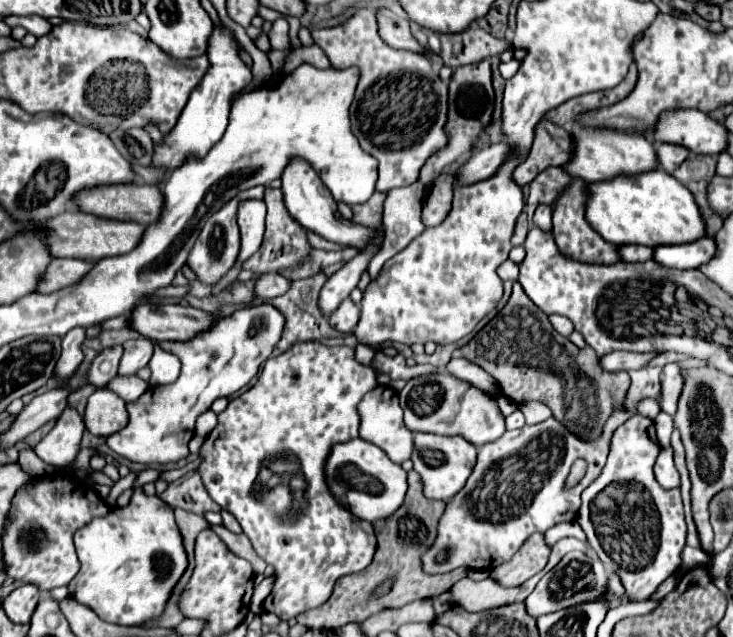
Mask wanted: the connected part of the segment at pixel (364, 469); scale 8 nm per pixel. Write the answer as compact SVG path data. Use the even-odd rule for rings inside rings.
M364 439L336 443L330 449L324 471L326 471L326 485L330 487L334 499L338 499L338 503L358 519L370 523L386 519L404 503L404 495L408 489L406 471L400 465L392 463L380 447Z

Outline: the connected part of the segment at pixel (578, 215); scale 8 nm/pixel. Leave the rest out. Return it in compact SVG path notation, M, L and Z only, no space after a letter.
M574 179L572 185L564 191L564 195L558 199L556 209L554 209L554 237L562 253L578 259L578 261L588 261L588 263L616 263L620 261L618 249L614 249L614 243L604 241L598 233L592 231L584 217L584 205L586 205L586 183L580 179Z

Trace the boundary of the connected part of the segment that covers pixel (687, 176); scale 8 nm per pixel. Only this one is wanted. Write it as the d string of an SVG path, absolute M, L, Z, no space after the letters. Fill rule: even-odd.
M694 155L682 163L674 172L674 177L681 183L686 181L708 181L716 173L716 157L714 155Z

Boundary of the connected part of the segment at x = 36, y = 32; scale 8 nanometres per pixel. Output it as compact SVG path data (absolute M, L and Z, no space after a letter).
M28 15L28 17L6 17L4 21L6 21L10 27L16 27L16 25L24 27L24 29L26 29L28 33L32 33L34 37L42 37L42 35L50 33L50 29L52 29L50 21L44 19L44 17L38 17L38 15Z

